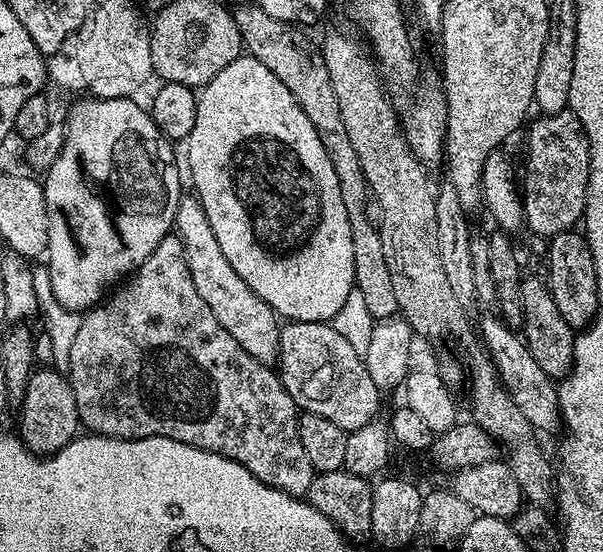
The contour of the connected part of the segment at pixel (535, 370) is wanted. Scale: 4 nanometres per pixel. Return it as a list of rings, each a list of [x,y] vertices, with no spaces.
[[[499,316],[484,317],[478,326],[484,347],[490,355],[502,385],[509,391],[510,398],[516,407],[523,412],[524,417],[534,426],[535,430],[558,427],[560,414],[558,412],[558,391],[555,382],[536,364],[536,359],[528,351],[525,340],[506,325]]]

